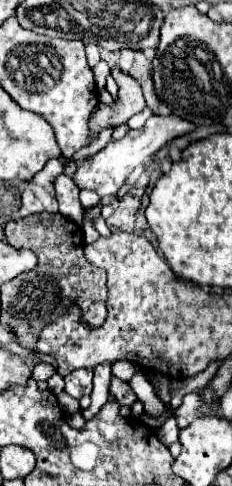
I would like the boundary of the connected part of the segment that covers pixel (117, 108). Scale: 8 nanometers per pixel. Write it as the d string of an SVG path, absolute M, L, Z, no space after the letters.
M112 67L112 77L118 83L118 101L112 105L98 105L96 113L90 117L90 131L102 131L110 125L122 125L132 115L140 113L146 103L140 91L140 83L132 79L128 73L120 71L118 67Z

